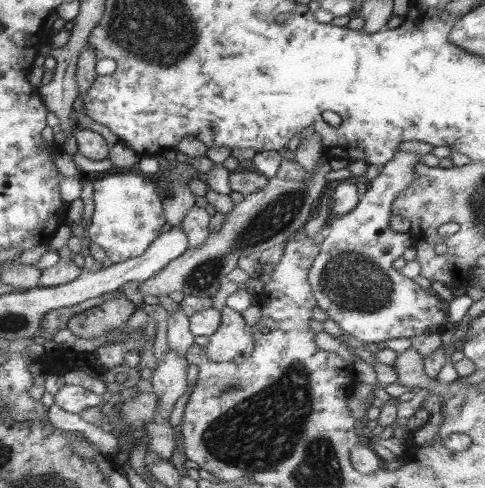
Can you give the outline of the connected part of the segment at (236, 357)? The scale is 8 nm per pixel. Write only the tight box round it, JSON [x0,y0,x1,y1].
[205,305,254,363]

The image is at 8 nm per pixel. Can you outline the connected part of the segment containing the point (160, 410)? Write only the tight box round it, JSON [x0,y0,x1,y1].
[147,350,189,423]

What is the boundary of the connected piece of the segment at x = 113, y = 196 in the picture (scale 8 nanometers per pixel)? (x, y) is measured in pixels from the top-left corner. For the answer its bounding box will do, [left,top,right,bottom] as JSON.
[86,174,167,263]

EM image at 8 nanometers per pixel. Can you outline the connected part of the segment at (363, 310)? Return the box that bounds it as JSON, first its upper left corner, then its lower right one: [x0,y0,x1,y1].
[308,150,448,344]

